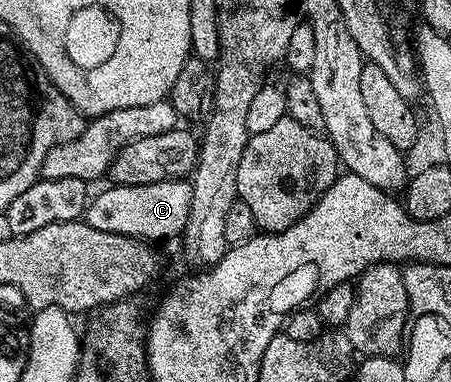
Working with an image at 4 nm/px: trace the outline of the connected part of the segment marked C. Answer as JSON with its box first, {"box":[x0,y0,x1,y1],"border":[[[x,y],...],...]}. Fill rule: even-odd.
{"box":[84,180,191,240],"border":[[[178,180],[175,182],[160,182],[146,186],[114,186],[102,194],[94,193],[88,206],[85,207],[84,221],[91,224],[91,228],[99,228],[103,232],[115,232],[131,238],[154,240],[153,238],[173,238],[182,233],[187,224],[187,216],[191,212],[191,188],[189,182]]]}

